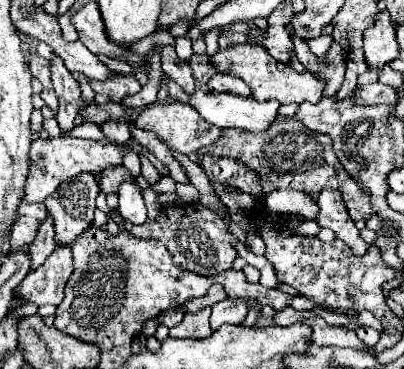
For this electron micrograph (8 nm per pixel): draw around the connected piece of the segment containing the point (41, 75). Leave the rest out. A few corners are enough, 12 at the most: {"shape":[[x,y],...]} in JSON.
{"shape":[[33,54],[29,68],[45,90],[53,90],[49,60]]}

